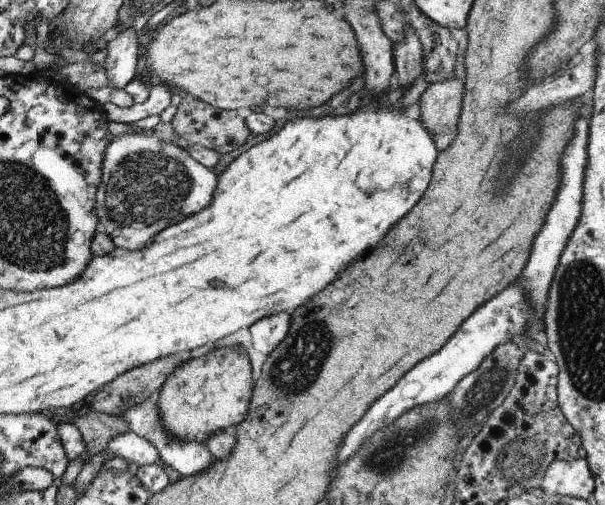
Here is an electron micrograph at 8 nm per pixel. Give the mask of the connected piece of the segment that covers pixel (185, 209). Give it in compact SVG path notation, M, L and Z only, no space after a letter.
M133 132L122 133L120 137L114 136L106 145L100 177L92 213L98 219L99 229L110 237L114 247L130 251L150 243L150 237L154 237L164 227L178 223L180 219L204 209L212 199L217 179L212 170L194 161L185 149L173 143L165 143L153 135Z

